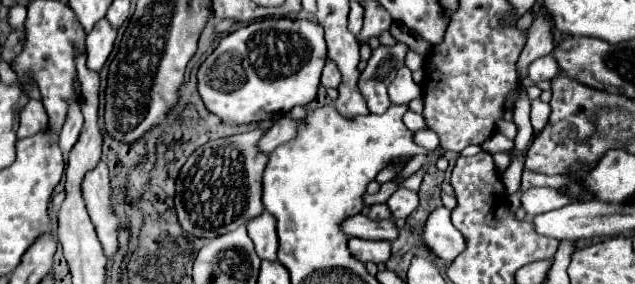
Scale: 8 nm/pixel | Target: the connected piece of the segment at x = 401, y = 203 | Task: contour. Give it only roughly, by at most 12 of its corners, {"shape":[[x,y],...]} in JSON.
{"shape":[[400,186],[388,208],[394,218],[410,216],[418,206],[418,194]]}

